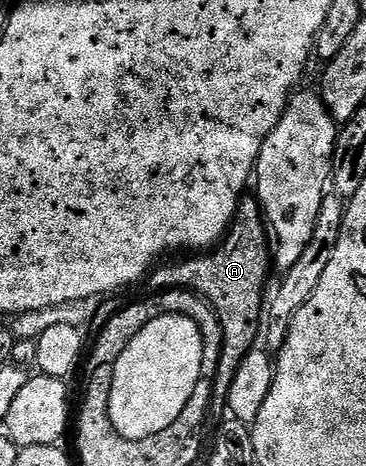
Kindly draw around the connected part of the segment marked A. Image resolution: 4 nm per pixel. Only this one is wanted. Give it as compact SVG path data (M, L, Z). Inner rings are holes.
M248 195L241 200L237 210L235 217L232 218L232 224L228 226L228 231L226 236L217 244L215 247L209 248L207 251L197 252L195 255L188 255L181 265L176 265L172 269L172 277L173 282L179 283L190 293L194 293L197 296L204 298L209 305L215 309L216 314L220 317L220 322L222 323L222 355L220 356L220 366L218 367L218 371L216 372L216 377L212 380L212 404L210 406L211 416L214 418L225 416L226 410L228 408L228 396L230 395L230 383L234 383L234 375L238 371L238 367L242 363L242 359L246 359L246 355L250 355L250 351L254 348L257 348L259 339L262 337L262 318L266 313L266 297L264 301L264 288L268 285L268 272L273 272L274 262L272 259L272 245L270 244L270 230L264 220L264 210L260 207L260 202L256 200L255 196Z

